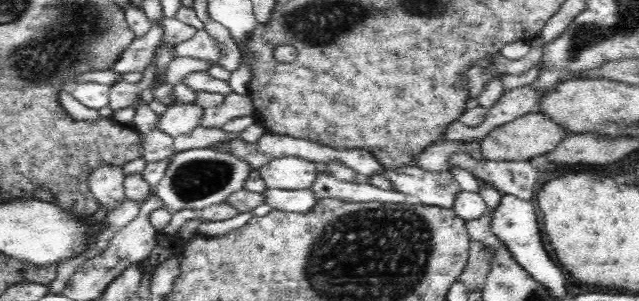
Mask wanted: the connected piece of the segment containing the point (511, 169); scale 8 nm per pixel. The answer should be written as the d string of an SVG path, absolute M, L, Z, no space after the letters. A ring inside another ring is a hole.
M464 151L456 152L447 159L448 168L461 167L501 194L512 195L524 201L530 200L538 181L538 169L532 163L538 161L476 160L472 154Z

